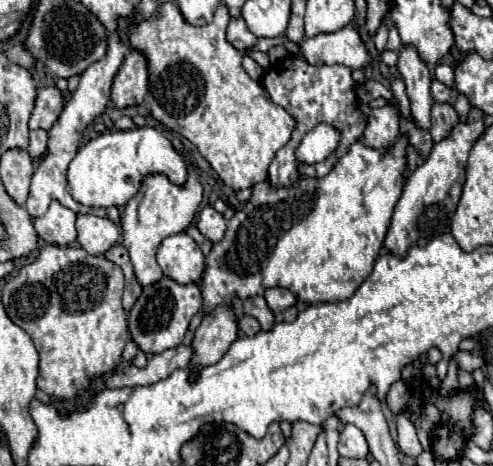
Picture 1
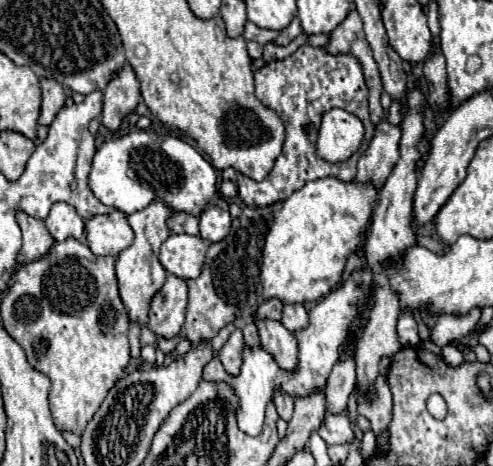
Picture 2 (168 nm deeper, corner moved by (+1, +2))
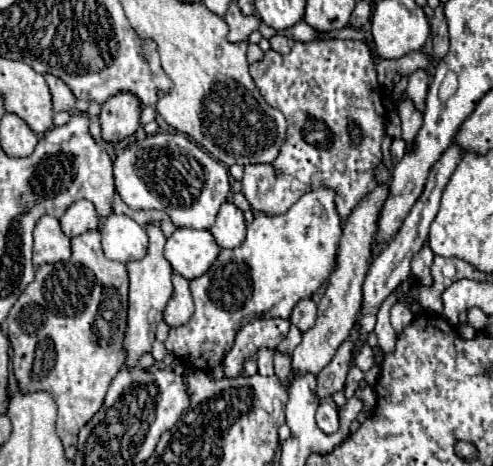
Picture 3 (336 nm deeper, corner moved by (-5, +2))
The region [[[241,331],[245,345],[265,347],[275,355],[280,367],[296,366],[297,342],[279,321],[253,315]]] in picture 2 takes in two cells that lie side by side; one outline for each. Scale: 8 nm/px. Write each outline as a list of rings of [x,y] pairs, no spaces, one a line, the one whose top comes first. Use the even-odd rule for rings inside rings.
[[[253,315],[250,319],[258,328],[261,346],[271,351],[280,367],[295,367],[297,362],[297,342],[292,333],[279,321],[261,319]]]
[[[249,320],[249,322],[242,328],[241,331],[243,333],[245,345],[247,346],[261,345],[258,328],[256,328],[254,321]]]

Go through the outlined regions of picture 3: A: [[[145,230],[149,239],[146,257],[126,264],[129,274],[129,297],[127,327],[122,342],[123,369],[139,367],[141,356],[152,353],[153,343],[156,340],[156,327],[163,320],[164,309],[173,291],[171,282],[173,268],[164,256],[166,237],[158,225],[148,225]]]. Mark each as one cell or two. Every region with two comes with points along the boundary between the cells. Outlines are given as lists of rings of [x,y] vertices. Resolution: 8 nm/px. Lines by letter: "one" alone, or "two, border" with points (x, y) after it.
A: one

